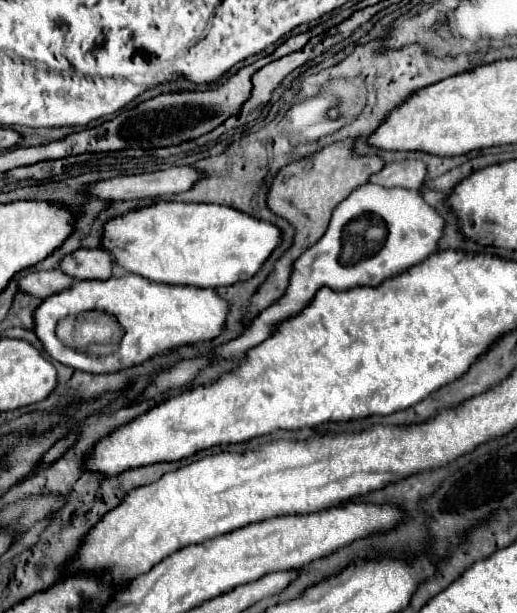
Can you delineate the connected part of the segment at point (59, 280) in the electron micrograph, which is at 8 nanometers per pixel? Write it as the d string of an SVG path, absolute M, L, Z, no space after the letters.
M47 270L47 272L29 272L19 280L19 288L37 298L49 298L53 292L67 290L73 284L73 278L65 276L63 270Z

